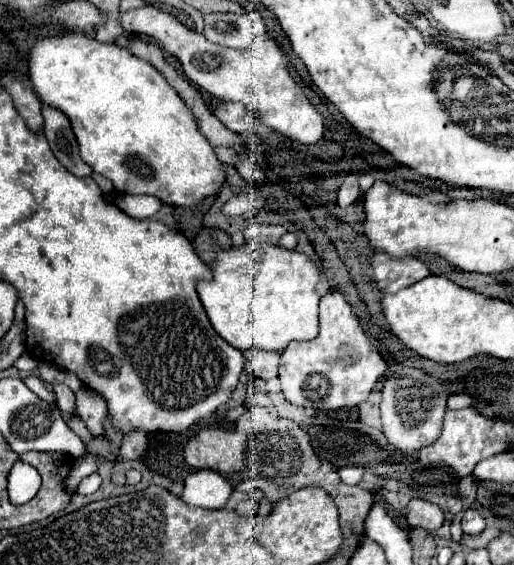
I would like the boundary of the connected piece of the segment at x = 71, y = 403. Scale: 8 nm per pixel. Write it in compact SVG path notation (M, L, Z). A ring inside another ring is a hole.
M53 384L53 392L57 396L57 406L61 408L61 412L75 412L75 394L71 392L69 386L65 384Z

